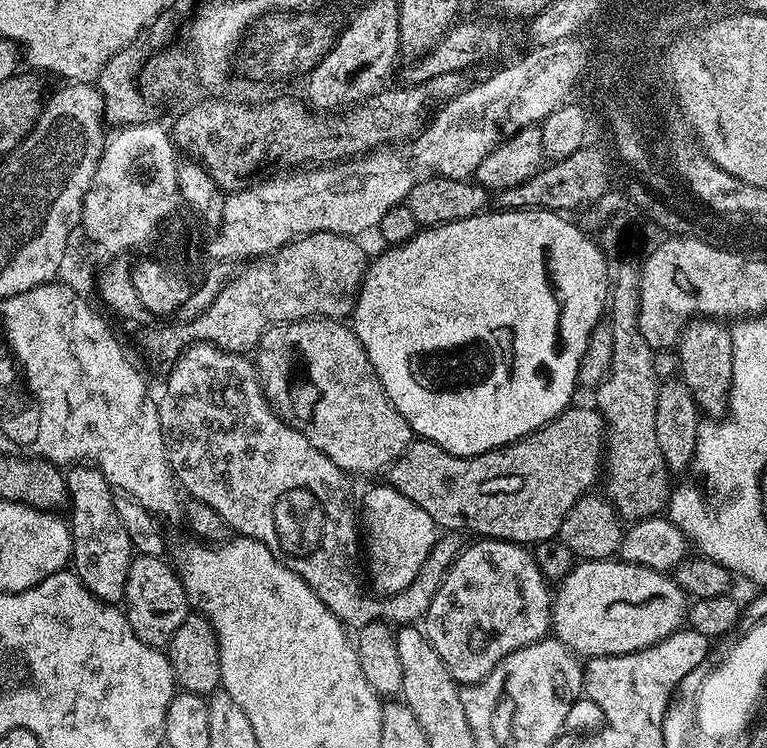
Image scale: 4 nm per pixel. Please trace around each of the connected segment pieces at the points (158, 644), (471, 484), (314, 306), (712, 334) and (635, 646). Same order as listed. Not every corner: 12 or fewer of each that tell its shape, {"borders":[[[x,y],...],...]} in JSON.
{"borders":[[[133,559],[122,608],[163,649],[190,615],[175,567]],[[595,407],[481,456],[417,439],[387,483],[437,529],[535,546],[602,476]],[[302,236],[223,285],[207,318],[248,354],[274,328],[343,321],[370,256]],[[693,320],[679,352],[701,413],[726,416],[734,378],[729,325]],[[619,558],[559,581],[554,632],[581,658],[685,627],[671,575]]]}

